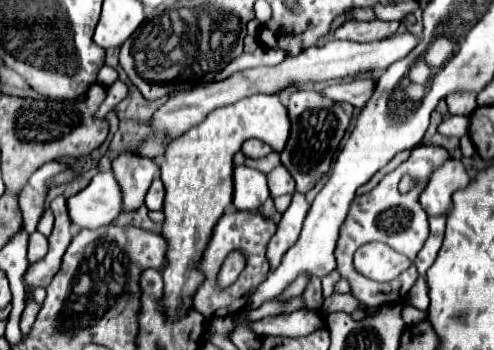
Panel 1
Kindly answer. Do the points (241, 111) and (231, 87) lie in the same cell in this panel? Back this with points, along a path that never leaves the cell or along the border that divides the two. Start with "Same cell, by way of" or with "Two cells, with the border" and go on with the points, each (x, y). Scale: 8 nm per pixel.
Two cells, with the border (169, 139), (178, 138), (184, 132), (201, 124), (206, 119), (206, 116), (214, 110), (235, 104), (242, 100), (242, 98), (261, 93), (280, 94)

